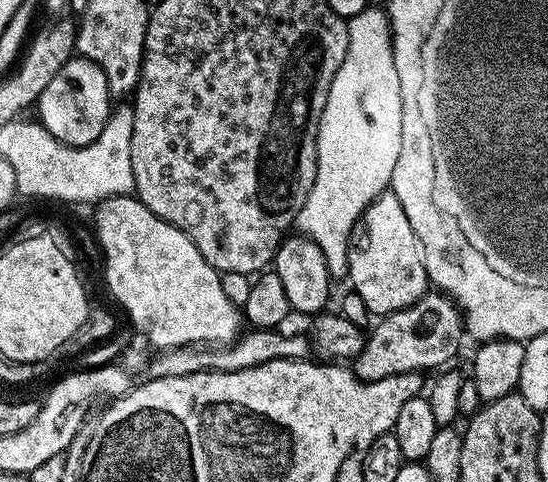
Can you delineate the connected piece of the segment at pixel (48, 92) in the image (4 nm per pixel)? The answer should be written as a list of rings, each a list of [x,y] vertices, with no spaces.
[[[74,57],[55,73],[51,85],[43,89],[35,104],[36,118],[59,141],[72,147],[82,147],[103,133],[111,114],[111,96],[103,69],[90,59]]]

